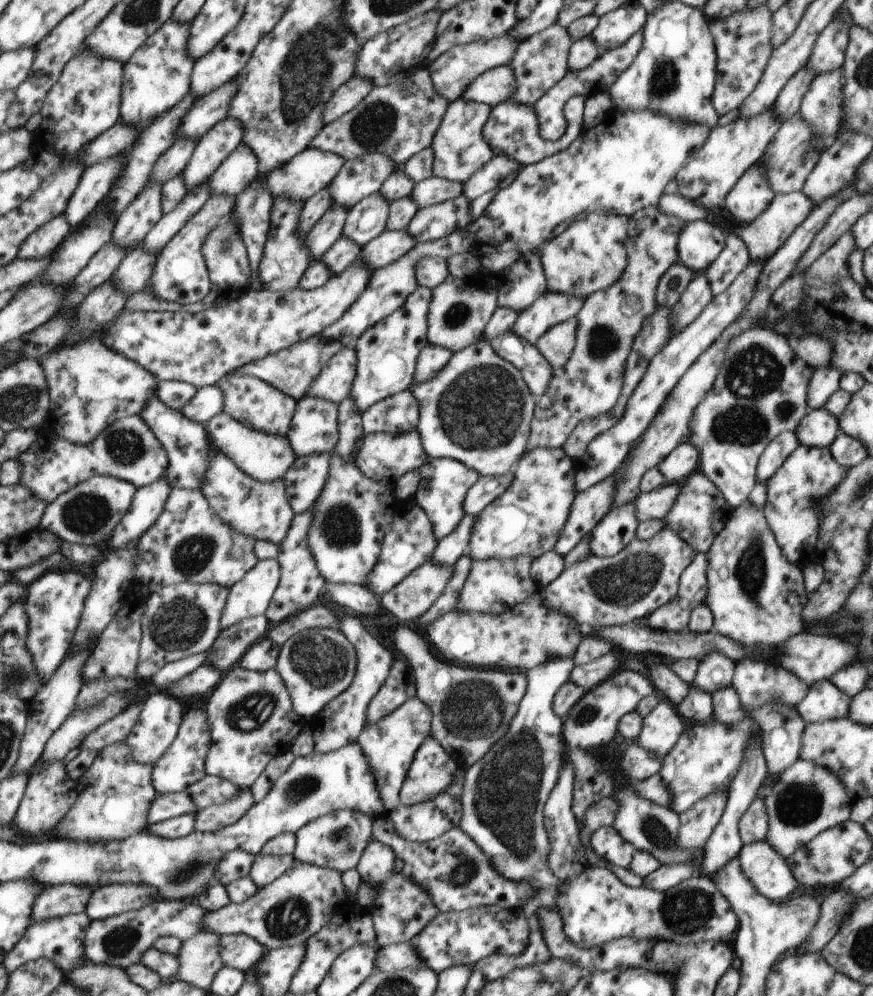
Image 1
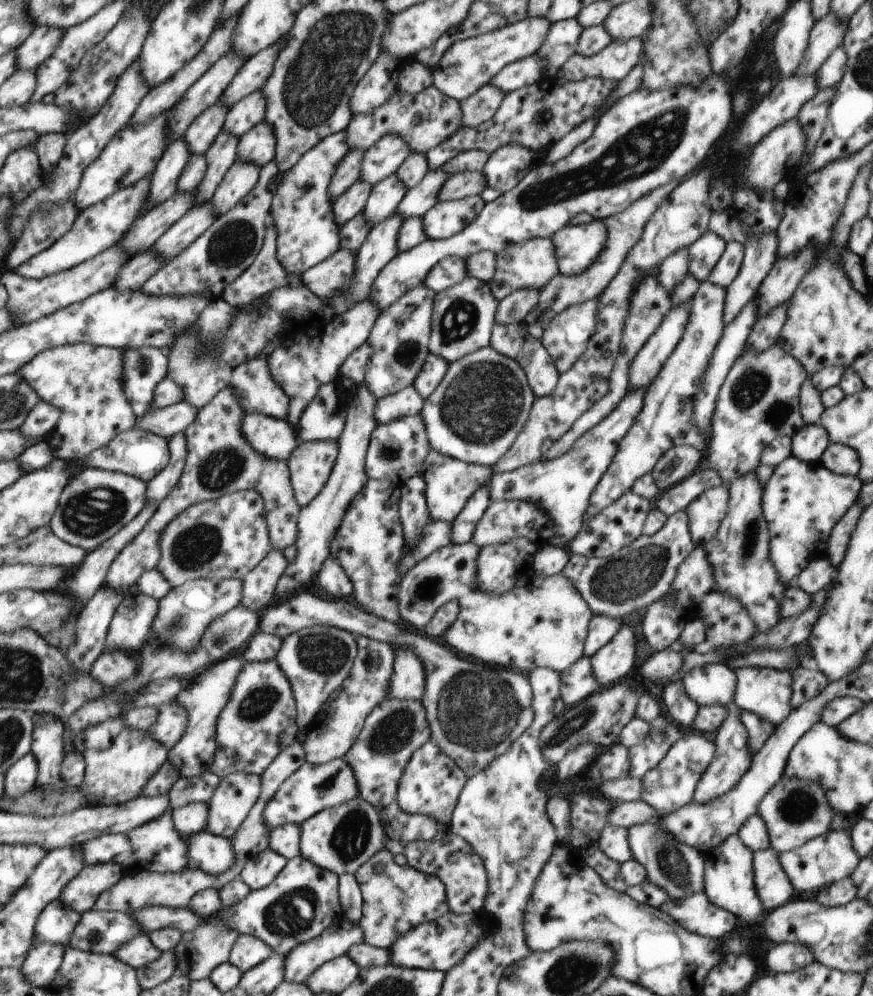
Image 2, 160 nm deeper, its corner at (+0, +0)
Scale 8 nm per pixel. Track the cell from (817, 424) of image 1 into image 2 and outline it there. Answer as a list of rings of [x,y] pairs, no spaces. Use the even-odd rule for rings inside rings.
[[[804,424],[791,437],[791,440],[791,456],[796,456],[798,460],[804,460],[804,462],[821,460],[826,448],[831,444],[826,428],[820,424]]]

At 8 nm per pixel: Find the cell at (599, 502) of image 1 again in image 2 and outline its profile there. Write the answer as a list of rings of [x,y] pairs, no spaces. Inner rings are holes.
[[[706,281],[700,283],[700,287],[692,299],[690,318],[688,318],[684,334],[674,352],[664,362],[654,382],[646,388],[644,408],[640,410],[639,416],[636,416],[636,422],[632,424],[632,428],[620,442],[612,464],[608,466],[608,470],[592,492],[588,510],[582,518],[584,523],[590,522],[604,508],[614,504],[626,492],[630,492],[634,482],[651,473],[662,454],[670,448],[689,445],[702,453],[706,450],[710,431],[702,432],[694,426],[694,422],[692,422],[692,418],[694,418],[693,399],[700,392],[698,388],[704,382],[704,372],[710,364],[712,352],[714,352],[716,342],[720,340],[720,334],[725,326],[722,316],[725,294],[725,289],[716,284]]]

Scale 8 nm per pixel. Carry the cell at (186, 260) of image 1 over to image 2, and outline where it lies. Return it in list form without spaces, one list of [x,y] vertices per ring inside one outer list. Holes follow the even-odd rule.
[[[235,158],[235,162],[226,172],[211,199],[218,218],[237,206],[240,200],[254,189],[259,180],[260,170],[260,166],[256,164]]]

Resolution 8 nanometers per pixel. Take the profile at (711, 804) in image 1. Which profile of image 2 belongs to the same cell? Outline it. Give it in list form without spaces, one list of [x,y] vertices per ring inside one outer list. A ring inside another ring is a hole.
[[[730,702],[726,706],[726,712],[728,712],[726,720],[716,730],[716,754],[695,788],[694,804],[708,804],[708,802],[716,800],[718,796],[728,794],[749,770],[751,760],[750,752],[748,752],[748,734],[742,725],[742,720],[740,720],[740,708],[734,702]]]

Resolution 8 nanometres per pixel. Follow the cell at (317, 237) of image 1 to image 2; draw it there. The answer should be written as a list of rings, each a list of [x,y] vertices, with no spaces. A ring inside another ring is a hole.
[[[357,179],[342,196],[338,196],[338,200],[334,201],[332,206],[332,212],[339,227],[350,222],[363,211],[372,188],[373,186],[368,182]]]

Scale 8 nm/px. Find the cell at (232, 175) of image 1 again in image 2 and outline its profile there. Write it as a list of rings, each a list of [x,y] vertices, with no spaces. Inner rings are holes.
[[[262,121],[239,138],[235,158],[262,168],[273,161],[275,147],[274,130],[268,122]]]

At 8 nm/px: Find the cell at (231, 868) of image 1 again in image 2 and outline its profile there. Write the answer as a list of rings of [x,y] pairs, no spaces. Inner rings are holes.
[[[208,830],[198,834],[181,834],[188,846],[188,867],[207,874],[222,874],[232,868],[237,853],[230,839],[214,836]]]

